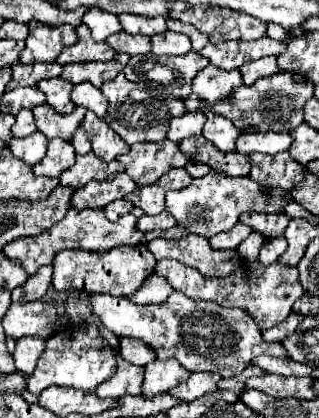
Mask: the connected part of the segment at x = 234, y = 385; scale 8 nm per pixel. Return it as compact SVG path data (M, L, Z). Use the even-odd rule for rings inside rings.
M252 365L252 367L248 367L248 369L244 369L240 375L236 375L236 377L232 377L232 379L222 379L220 383L218 383L218 389L228 389L228 391L234 391L236 395L240 395L242 391L244 391L244 383L250 379L250 377L256 377L256 375L264 375L264 371L260 371L260 367L256 367L256 365Z

